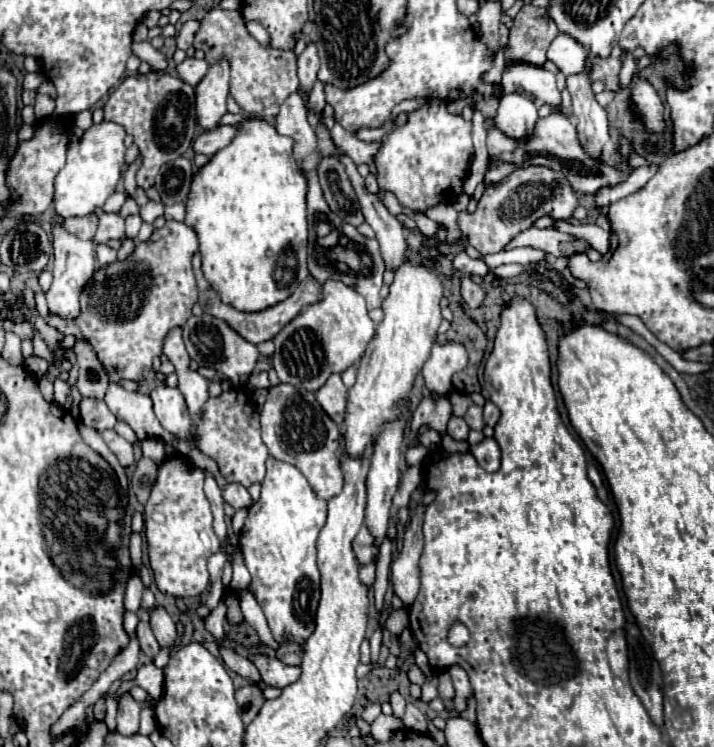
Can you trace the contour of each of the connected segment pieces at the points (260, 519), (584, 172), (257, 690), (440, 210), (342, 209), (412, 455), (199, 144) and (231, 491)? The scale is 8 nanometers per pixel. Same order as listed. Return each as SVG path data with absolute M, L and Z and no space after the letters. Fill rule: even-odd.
M272 456L266 460L266 478L262 480L262 496L250 508L238 540L240 540L244 564L252 574L250 592L254 594L262 612L266 614L268 626L280 644L296 642L304 646L304 642L316 628L314 620L316 620L316 608L320 602L320 572L316 568L316 538L322 526L326 524L326 512L328 512L326 500L320 500L314 494L308 480L302 476L302 472L296 466L280 462Z
M556 110L546 118L538 118L532 138L522 138L522 140L510 138L496 124L492 124L488 128L486 144L488 144L488 152L490 152L490 168L496 168L504 162L514 164L518 168L548 166L550 170L562 172L566 176L566 180L570 182L572 190L582 192L582 194L594 194L596 190L600 190L604 186L616 186L618 182L624 182L628 178L628 172L610 168L610 166L602 164L600 160L590 158L582 150L582 146L576 138L576 126L572 124L572 120L562 110Z
M250 684L246 688L236 690L236 702L240 708L244 708L244 712L240 712L240 718L244 724L250 724L254 720L254 716L260 712L262 704L266 702L264 694L262 694L262 686L260 684Z
M436 204L428 210L424 210L422 214L426 214L428 218L444 224L448 228L448 234L450 234L450 240L456 242L462 238L462 232L458 230L458 224L456 224L456 218L458 218L458 212L450 206L450 204Z
M332 156L322 158L318 164L318 178L330 210L336 212L340 218L344 218L344 222L360 226L364 222L364 216L360 212L358 198L344 172L342 162Z
M414 446L414 448L408 448L406 452L406 462L408 466L420 466L426 458L428 458L430 450L424 448L424 446Z
M218 126L218 128L214 128L214 130L202 132L202 134L194 140L192 148L194 148L196 154L212 156L212 154L216 154L220 148L224 148L224 146L234 138L234 134L236 134L236 128L234 128L234 126Z
M228 484L228 486L222 490L222 496L224 496L224 500L226 500L232 508L236 508L236 510L250 506L250 494L248 494L248 490L246 490L244 486L240 486L240 484Z

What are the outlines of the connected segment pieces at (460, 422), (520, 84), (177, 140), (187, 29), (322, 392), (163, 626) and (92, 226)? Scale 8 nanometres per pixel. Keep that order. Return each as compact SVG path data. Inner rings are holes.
M452 416L450 418L450 422L448 422L448 428L446 428L446 432L452 436L452 438L456 438L456 440L466 440L468 438L468 424L464 422L464 418L460 418L460 416Z
M510 62L502 74L504 94L524 92L536 106L552 104L560 106L560 90L556 88L556 76L544 66L528 66L528 62Z
M148 72L132 74L114 88L104 102L104 118L108 122L118 122L126 128L126 134L134 138L134 144L140 148L142 164L136 172L136 182L144 190L154 186L154 178L162 164L178 158L190 148L196 128L196 110L194 110L194 88L182 82L168 72Z
M188 20L188 22L180 28L180 32L178 32L178 36L176 36L178 48L188 50L188 48L192 46L192 42L194 42L196 30L200 30L200 20Z
M332 374L328 382L316 392L316 400L326 410L326 414L342 426L344 414L346 414L346 402L348 402L348 388L344 386L340 374Z
M156 608L150 612L150 626L154 630L154 636L162 648L172 648L176 642L176 624L168 616L164 608Z
M88 214L84 218L68 218L68 220L64 220L64 228L82 240L92 240L96 234L96 228L98 228L98 216Z

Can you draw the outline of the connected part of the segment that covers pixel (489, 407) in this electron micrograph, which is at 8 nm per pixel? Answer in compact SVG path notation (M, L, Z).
M486 402L486 404L484 404L484 422L486 422L488 426L496 426L498 418L500 418L498 406L492 404L492 402Z

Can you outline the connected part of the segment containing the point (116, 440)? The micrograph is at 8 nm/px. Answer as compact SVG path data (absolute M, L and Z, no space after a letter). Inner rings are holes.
M106 430L106 432L102 432L102 436L104 436L108 448L116 454L118 462L120 462L124 468L128 468L128 466L134 464L132 444L128 444L128 442L126 442L122 436L118 436L114 430Z

